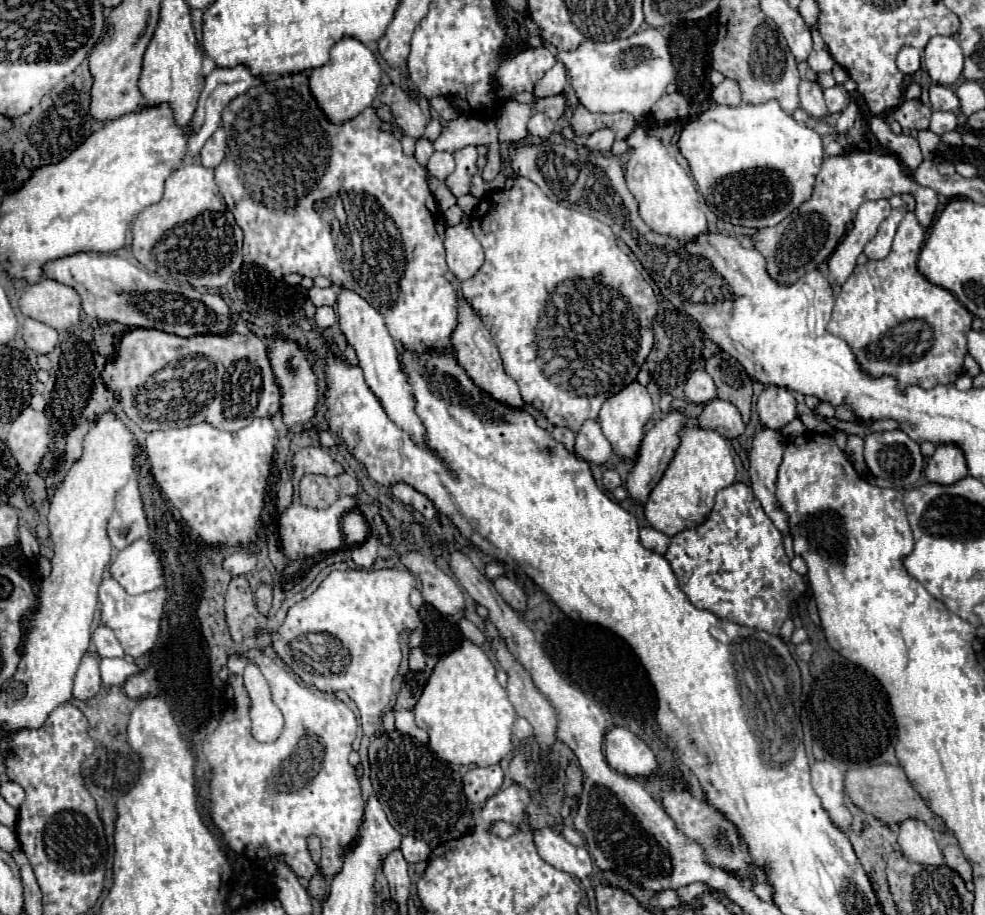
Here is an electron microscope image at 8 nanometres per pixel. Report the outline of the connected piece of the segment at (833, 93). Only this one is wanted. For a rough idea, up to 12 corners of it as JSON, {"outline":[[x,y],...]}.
{"outline":[[841,87],[825,89],[829,113],[839,113],[845,107]]}

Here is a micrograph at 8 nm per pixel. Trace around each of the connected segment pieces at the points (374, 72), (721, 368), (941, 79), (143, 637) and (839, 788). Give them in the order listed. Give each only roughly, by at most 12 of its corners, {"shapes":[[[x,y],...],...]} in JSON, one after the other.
{"shapes":[[[345,37],[309,89],[331,123],[369,107],[381,67],[363,43]],[[725,351],[707,359],[717,397],[737,405],[747,423],[753,389],[741,363]],[[933,37],[925,67],[933,83],[953,85],[963,71],[955,37]],[[113,577],[99,587],[101,623],[121,643],[153,647],[167,589],[129,595]],[[829,761],[811,765],[811,783],[833,823],[845,831],[843,773]]]}

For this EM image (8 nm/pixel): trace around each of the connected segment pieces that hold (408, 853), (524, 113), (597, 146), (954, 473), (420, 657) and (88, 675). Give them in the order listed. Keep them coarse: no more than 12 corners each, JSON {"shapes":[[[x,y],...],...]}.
{"shapes":[[[415,837],[401,841],[407,863],[427,861],[431,847]],[[507,101],[495,117],[499,141],[521,141],[533,105]],[[601,127],[589,135],[591,151],[611,151],[613,129]],[[955,445],[937,447],[925,479],[949,485],[967,475],[965,457]],[[421,647],[409,649],[409,667],[425,669],[425,653]],[[87,651],[75,675],[73,697],[91,699],[101,689],[99,655]]]}

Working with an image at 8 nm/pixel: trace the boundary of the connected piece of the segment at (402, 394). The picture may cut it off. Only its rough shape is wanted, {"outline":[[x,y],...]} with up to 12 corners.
{"outline":[[341,289],[339,327],[387,415],[421,445],[423,423],[383,315]]}

